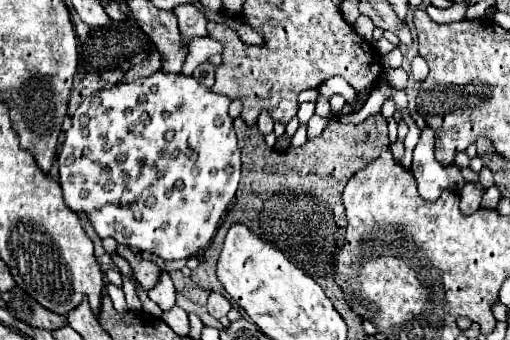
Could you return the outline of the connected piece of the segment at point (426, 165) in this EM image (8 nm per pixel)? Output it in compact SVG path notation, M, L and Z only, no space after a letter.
M424 128L422 138L414 148L414 158L410 168L410 172L416 178L418 192L426 200L436 200L440 196L440 190L446 190L446 188L452 188L458 192L464 180L458 166L442 166L434 158L434 142L436 142L434 130Z

